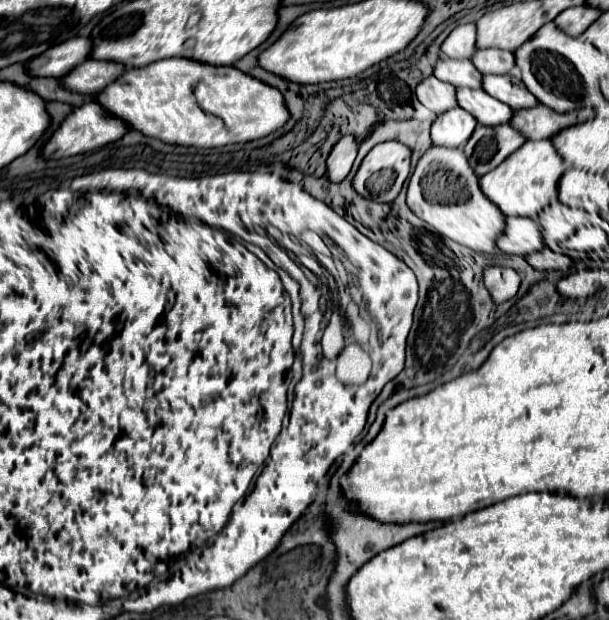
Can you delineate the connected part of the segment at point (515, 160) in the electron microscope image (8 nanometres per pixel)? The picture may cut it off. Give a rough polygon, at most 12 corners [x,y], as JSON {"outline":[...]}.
{"outline":[[527,141],[479,179],[505,215],[551,205],[565,161]]}

